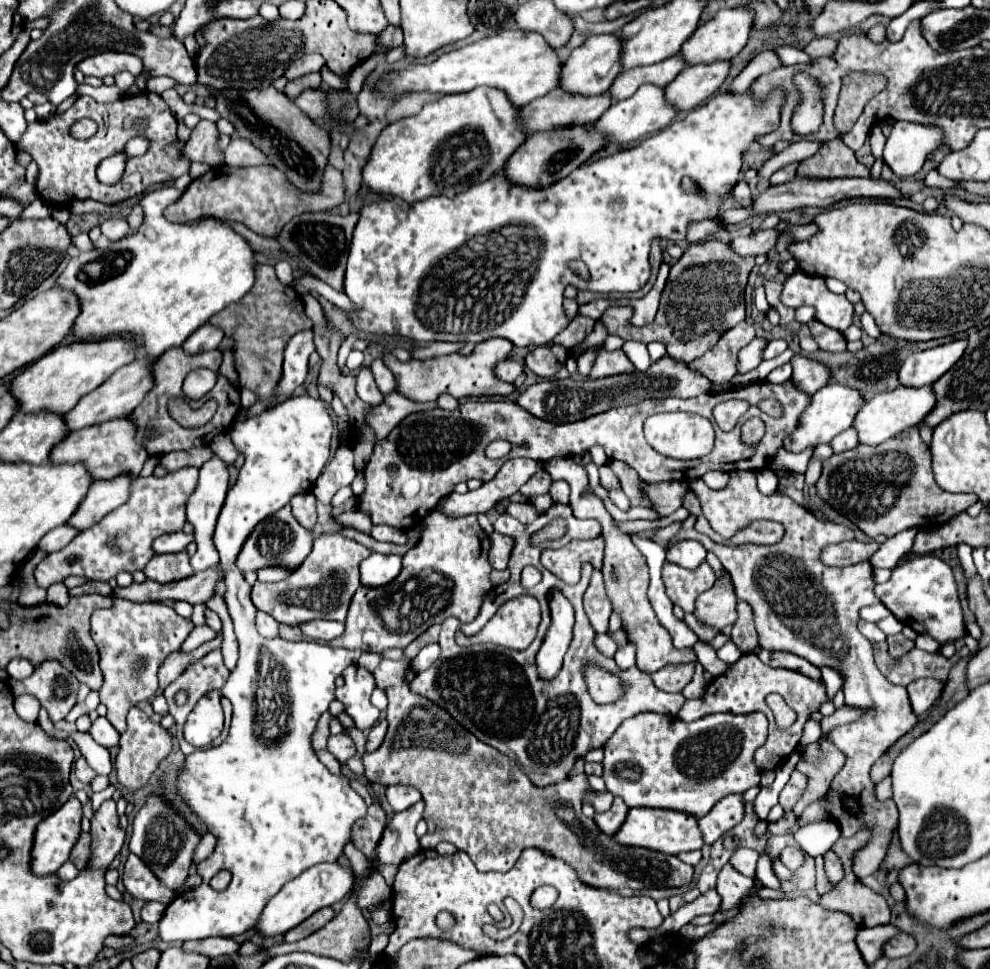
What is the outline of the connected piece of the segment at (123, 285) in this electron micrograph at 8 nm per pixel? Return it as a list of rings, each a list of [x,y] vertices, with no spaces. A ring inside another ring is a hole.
[[[175,187],[163,188],[146,194],[140,200],[144,222],[138,232],[112,242],[108,250],[82,252],[76,260],[70,260],[66,270],[56,280],[56,286],[76,294],[80,302],[80,314],[74,320],[72,336],[78,340],[102,340],[108,336],[132,336],[138,340],[150,358],[158,358],[168,348],[182,346],[184,340],[198,330],[208,318],[232,302],[238,302],[254,284],[254,254],[250,246],[228,226],[212,222],[212,218],[198,222],[196,226],[174,224],[164,218],[163,211],[177,201],[182,192]]]

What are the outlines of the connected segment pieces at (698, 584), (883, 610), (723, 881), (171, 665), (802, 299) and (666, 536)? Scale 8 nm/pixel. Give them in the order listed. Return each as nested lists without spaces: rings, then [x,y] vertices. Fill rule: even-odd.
[[[664,562],[662,580],[670,600],[678,604],[684,612],[694,612],[696,598],[704,590],[710,590],[714,586],[716,574],[708,562],[702,562],[696,570],[688,570],[678,564]]]
[[[878,603],[877,607],[873,605],[861,609],[859,616],[861,620],[875,623],[890,614],[891,612],[882,603]]]
[[[724,864],[718,872],[716,890],[722,896],[720,910],[732,910],[740,904],[740,900],[752,890],[754,880],[748,876],[742,876],[732,864]]]
[[[218,632],[218,636],[216,636],[214,640],[202,644],[200,648],[196,648],[196,650],[192,650],[192,652],[188,652],[188,654],[184,654],[184,652],[180,652],[180,650],[178,650],[178,652],[172,652],[172,654],[164,660],[164,664],[160,666],[160,670],[158,670],[160,690],[164,690],[174,678],[178,678],[188,664],[192,664],[196,658],[202,658],[202,656],[208,654],[210,650],[220,648],[220,644],[222,644],[222,634]]]
[[[796,272],[794,276],[786,278],[782,302],[790,308],[814,306],[816,320],[840,332],[852,324],[854,306],[848,302],[848,298],[844,294],[830,292],[824,280],[812,278],[804,272]]]
[[[672,522],[670,526],[666,526],[666,528],[658,530],[658,534],[656,534],[652,540],[654,540],[654,542],[658,542],[660,546],[668,546],[668,544],[670,544],[670,540],[678,534],[680,524],[682,524],[682,522]]]

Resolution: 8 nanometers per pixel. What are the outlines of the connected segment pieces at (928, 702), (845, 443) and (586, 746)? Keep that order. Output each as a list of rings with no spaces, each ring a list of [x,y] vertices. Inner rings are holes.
[[[932,678],[914,680],[912,684],[908,684],[908,696],[910,696],[912,710],[916,714],[924,714],[926,710],[930,710],[936,704],[936,698],[940,696],[942,686],[944,682],[938,682]]]
[[[850,428],[844,430],[842,434],[838,434],[838,436],[830,442],[830,446],[832,446],[834,454],[840,454],[840,452],[846,452],[846,450],[854,448],[854,446],[856,446],[856,432],[850,430]]]
[[[554,502],[546,512],[542,512],[542,514],[540,514],[534,522],[530,522],[530,524],[518,524],[518,520],[512,518],[512,516],[508,516],[508,514],[500,514],[498,520],[494,522],[494,530],[496,530],[496,532],[500,532],[500,534],[510,534],[510,538],[514,538],[514,550],[512,550],[512,556],[510,556],[510,560],[508,560],[510,580],[508,580],[506,584],[502,584],[502,586],[492,588],[492,590],[486,594],[484,606],[482,606],[482,610],[480,610],[480,614],[478,614],[478,626],[484,626],[484,614],[494,614],[494,612],[498,610],[498,606],[502,606],[506,600],[516,598],[516,594],[530,594],[530,596],[534,596],[534,598],[540,602],[540,606],[542,606],[542,622],[540,622],[536,640],[534,640],[526,650],[522,650],[522,652],[504,650],[502,646],[472,646],[472,648],[462,648],[462,646],[458,646],[458,644],[454,642],[454,634],[456,634],[458,630],[468,632],[468,626],[474,626],[474,622],[462,624],[458,618],[446,618],[444,624],[442,624],[442,634],[440,634],[440,648],[442,648],[442,652],[440,652],[438,660],[436,660],[428,670],[416,674],[416,678],[410,682],[410,690],[412,690],[414,694],[424,696],[424,698],[428,698],[430,702],[434,702],[436,706],[444,708],[456,722],[460,722],[464,728],[468,728],[478,740],[482,740],[482,742],[486,742],[486,744],[498,748],[498,750],[500,750],[502,754],[506,754],[506,756],[514,758],[514,760],[522,766],[522,770],[528,774],[528,778],[532,778],[532,782],[534,782],[536,786],[548,786],[548,784],[552,784],[552,782],[564,780],[564,778],[568,776],[568,772],[572,770],[576,758],[584,756],[590,748],[600,748],[600,746],[604,746],[604,742],[614,734],[614,730],[616,730],[626,718],[636,716],[636,714],[640,714],[640,712],[658,712],[658,714],[672,714],[672,716],[676,716],[676,712],[680,710],[680,706],[682,706],[682,702],[684,702],[684,696],[682,696],[682,694],[668,694],[668,692],[656,688],[654,682],[652,682],[652,678],[650,678],[650,674],[640,672],[636,666],[632,666],[630,670],[618,670],[612,658],[602,656],[602,654],[594,648],[594,644],[592,644],[592,640],[594,640],[594,628],[592,628],[592,624],[590,624],[590,620],[588,620],[588,616],[586,616],[586,612],[584,612],[584,608],[582,608],[582,594],[584,594],[584,590],[588,588],[588,582],[590,582],[590,576],[592,576],[592,566],[590,566],[590,564],[584,564],[584,566],[582,566],[582,578],[580,578],[578,584],[566,584],[566,582],[562,582],[558,576],[554,576],[550,570],[546,570],[546,568],[542,566],[542,562],[540,562],[542,546],[532,546],[532,544],[530,544],[530,532],[536,532],[536,530],[544,528],[552,518],[556,518],[556,516],[566,518],[566,520],[568,520],[568,534],[566,534],[566,536],[570,536],[570,538],[574,538],[574,540],[578,540],[578,538],[580,538],[580,540],[590,540],[590,538],[600,536],[602,526],[600,526],[598,520],[576,520],[576,518],[572,516],[570,510],[572,510],[572,508],[570,508],[568,504],[558,504],[558,502]],[[526,564],[534,564],[534,566],[542,572],[542,582],[540,582],[538,586],[534,586],[532,590],[526,590],[526,588],[520,586],[520,570],[522,570]],[[550,588],[560,588],[562,594],[570,600],[570,604],[572,604],[574,610],[576,610],[576,622],[574,622],[572,644],[570,644],[570,650],[568,650],[566,656],[564,656],[564,664],[562,664],[560,672],[558,672],[552,680],[544,680],[544,678],[540,678],[540,674],[538,674],[538,670],[536,670],[536,654],[538,654],[538,650],[540,650],[540,646],[542,646],[542,642],[544,642],[544,636],[546,636],[546,632],[548,632],[548,628],[550,628],[550,622],[552,622],[552,620],[550,620],[550,608],[548,608],[548,602],[546,602],[546,594],[548,594]],[[588,662],[594,662],[594,664],[598,664],[598,666],[610,670],[612,674],[618,674],[618,678],[620,678],[622,684],[626,686],[624,698],[620,698],[620,700],[616,700],[616,702],[612,702],[612,704],[596,704],[596,702],[590,698],[588,686],[586,686],[586,680],[584,680],[584,666],[586,666]]]

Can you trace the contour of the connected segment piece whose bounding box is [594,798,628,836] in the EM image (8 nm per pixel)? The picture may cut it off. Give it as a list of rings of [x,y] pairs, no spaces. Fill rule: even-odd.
[[[614,798],[614,804],[612,804],[610,810],[606,810],[602,814],[594,814],[594,822],[596,822],[596,826],[600,828],[602,834],[612,836],[622,826],[626,812],[628,812],[628,806],[624,806],[622,798]]]

